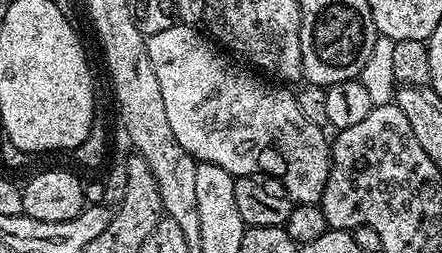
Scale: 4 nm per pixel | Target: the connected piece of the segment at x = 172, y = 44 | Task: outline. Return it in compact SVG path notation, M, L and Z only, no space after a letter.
M170 23L167 31L146 37L145 42L151 67L155 67L155 79L159 79L159 91L163 94L163 108L167 110L171 131L175 131L175 139L179 139L192 157L198 162L215 163L234 178L270 173L281 180L280 188L290 201L298 205L320 202L331 167L331 141L328 136L325 138L326 130L322 126L311 123L311 119L299 111L297 98L285 90L288 88L242 67L232 56L222 52L200 28L192 25Z

